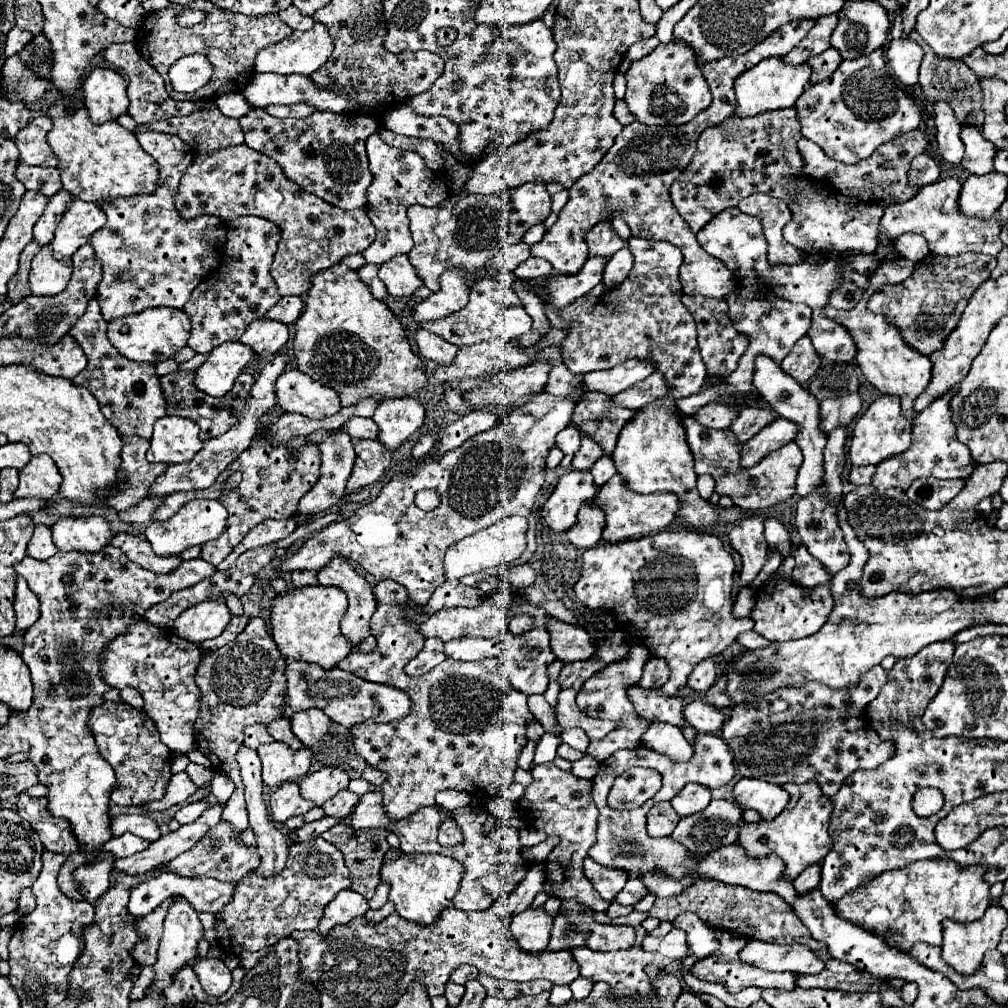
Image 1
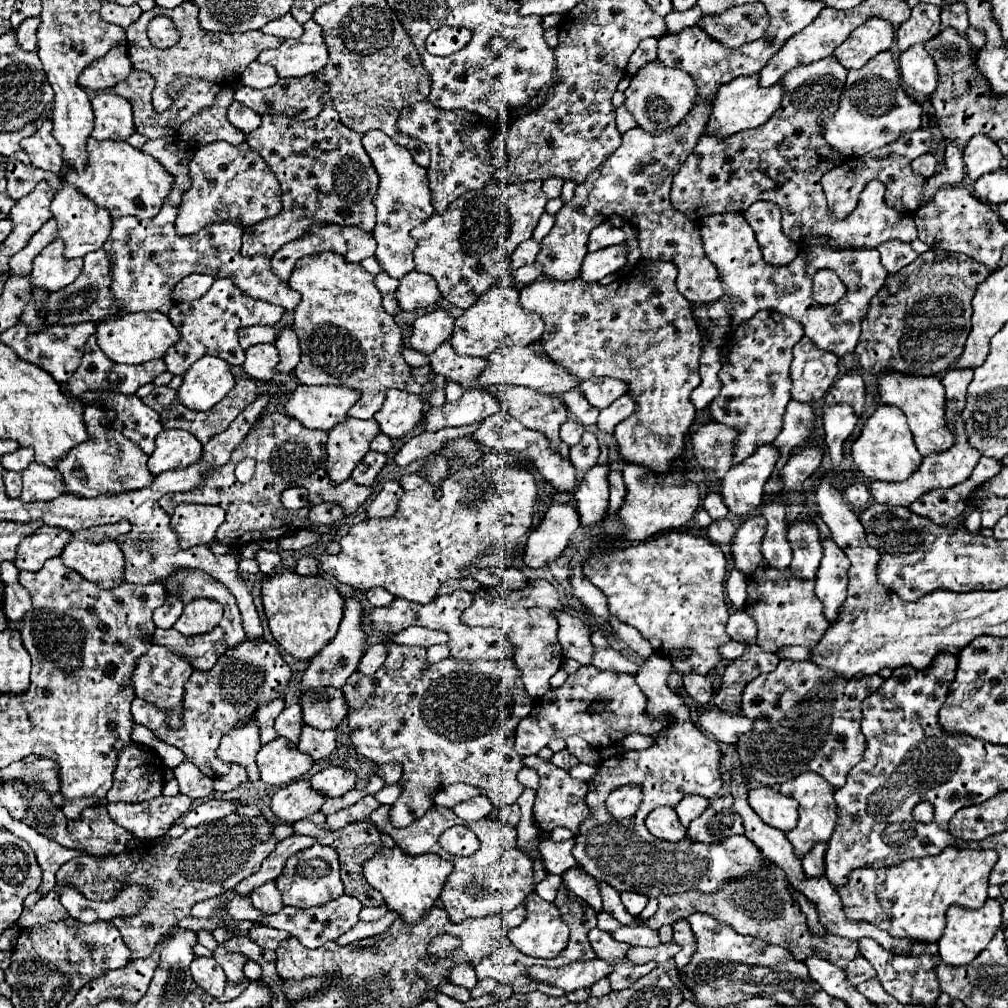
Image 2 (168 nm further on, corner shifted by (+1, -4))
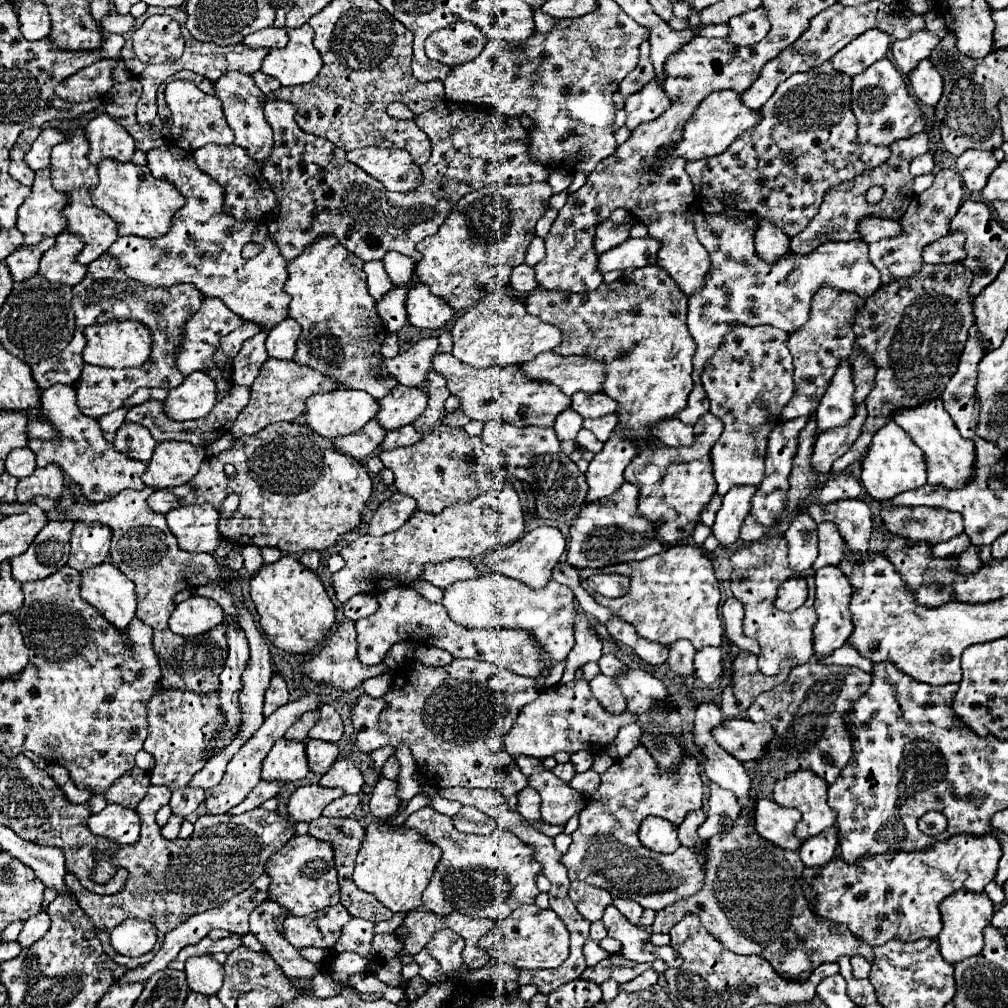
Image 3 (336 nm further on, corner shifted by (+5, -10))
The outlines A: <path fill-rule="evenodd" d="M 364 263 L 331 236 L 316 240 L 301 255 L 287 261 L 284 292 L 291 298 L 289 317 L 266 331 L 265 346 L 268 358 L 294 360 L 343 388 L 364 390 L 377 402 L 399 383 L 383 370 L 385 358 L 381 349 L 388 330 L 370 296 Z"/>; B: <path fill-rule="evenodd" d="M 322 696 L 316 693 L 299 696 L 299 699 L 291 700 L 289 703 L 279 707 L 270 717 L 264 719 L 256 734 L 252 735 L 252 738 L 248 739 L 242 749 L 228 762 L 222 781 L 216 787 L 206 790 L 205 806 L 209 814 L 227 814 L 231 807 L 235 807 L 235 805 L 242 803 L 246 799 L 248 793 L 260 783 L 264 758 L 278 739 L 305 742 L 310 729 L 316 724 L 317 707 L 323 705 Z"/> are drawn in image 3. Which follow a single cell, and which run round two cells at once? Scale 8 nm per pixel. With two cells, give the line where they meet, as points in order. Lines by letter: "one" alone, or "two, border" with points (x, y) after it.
A: two, border (289, 317), (300, 328), (293, 359)
B: two, border (316, 710), (306, 711), (284, 733), (283, 737)

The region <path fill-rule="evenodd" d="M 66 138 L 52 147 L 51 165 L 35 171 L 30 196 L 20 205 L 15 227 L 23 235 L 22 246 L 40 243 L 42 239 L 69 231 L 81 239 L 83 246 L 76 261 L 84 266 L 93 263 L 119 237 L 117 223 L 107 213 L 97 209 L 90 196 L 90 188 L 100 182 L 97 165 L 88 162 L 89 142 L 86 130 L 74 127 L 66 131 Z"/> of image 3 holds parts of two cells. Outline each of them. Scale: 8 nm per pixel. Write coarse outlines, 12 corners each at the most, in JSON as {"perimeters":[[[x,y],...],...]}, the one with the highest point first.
{"perimeters":[[[86,130],[52,147],[51,183],[65,193],[65,231],[81,239],[76,261],[93,263],[119,237],[97,209],[100,182]],[[49,168],[35,171],[17,212],[22,246],[64,231],[68,201]]]}

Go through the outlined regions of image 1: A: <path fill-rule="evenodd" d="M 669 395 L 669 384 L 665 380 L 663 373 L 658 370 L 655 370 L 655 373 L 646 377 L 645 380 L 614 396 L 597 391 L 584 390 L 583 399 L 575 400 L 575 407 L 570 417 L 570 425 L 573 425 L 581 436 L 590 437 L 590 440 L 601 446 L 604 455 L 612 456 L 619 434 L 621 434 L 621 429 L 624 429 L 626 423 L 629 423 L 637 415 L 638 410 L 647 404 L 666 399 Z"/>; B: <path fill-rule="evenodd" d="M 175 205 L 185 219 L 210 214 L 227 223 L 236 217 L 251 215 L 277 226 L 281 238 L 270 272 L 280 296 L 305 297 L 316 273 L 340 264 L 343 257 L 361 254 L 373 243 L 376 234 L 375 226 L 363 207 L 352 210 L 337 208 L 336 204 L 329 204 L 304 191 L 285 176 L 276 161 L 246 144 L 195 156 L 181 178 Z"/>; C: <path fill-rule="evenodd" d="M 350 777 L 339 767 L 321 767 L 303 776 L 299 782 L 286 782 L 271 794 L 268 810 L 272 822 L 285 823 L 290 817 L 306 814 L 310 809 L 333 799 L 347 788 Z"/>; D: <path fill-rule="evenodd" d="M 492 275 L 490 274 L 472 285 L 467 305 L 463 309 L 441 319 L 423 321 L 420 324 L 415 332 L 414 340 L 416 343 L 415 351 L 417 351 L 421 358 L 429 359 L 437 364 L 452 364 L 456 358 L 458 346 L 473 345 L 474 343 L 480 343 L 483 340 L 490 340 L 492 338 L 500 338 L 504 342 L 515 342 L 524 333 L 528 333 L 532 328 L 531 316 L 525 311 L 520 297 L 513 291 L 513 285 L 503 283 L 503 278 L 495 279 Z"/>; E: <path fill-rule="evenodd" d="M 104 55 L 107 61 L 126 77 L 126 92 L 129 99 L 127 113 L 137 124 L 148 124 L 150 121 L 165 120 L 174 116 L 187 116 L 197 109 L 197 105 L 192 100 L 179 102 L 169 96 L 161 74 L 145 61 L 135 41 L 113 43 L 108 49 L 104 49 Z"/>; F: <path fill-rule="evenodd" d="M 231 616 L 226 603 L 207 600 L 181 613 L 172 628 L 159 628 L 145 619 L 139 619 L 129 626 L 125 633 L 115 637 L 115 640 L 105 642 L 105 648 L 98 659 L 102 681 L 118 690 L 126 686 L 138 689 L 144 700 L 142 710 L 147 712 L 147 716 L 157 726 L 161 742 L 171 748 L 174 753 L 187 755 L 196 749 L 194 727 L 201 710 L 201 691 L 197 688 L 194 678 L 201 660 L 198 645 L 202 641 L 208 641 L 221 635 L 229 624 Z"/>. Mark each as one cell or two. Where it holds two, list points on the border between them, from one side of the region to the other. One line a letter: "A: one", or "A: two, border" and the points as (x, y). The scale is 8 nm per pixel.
A: two, border (614, 396), (613, 399), (618, 404), (637, 410)
B: one
C: two, border (298, 782), (300, 794), (316, 805)
D: two, border (419, 327), (424, 327), (457, 346)
E: one
F: two, border (172, 628), (179, 636), (197, 645)

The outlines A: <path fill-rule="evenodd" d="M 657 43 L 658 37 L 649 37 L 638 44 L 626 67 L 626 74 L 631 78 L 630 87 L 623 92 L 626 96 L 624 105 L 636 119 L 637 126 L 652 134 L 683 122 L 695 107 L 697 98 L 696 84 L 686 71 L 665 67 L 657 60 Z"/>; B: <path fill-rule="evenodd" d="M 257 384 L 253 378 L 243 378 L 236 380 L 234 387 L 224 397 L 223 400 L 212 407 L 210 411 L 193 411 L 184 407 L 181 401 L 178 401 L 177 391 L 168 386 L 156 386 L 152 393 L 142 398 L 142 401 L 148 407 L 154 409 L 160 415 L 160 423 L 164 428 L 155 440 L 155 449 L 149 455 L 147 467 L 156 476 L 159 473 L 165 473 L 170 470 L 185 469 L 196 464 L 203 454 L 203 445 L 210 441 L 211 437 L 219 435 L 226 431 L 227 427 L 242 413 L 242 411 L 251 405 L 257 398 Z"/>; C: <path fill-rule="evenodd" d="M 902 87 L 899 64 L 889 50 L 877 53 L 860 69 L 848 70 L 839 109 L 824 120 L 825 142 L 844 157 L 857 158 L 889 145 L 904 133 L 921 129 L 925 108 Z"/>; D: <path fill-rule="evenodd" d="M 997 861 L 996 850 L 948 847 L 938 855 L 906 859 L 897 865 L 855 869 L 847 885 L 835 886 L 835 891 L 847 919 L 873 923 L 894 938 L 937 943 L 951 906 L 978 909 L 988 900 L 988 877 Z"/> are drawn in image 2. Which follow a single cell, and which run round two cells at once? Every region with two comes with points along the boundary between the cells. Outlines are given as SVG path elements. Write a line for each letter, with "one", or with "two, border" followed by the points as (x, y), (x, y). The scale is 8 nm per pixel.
A: two, border (656, 60), (645, 64), (631, 78)
B: two, border (166, 427), (188, 430), (203, 444)
C: one
D: one

